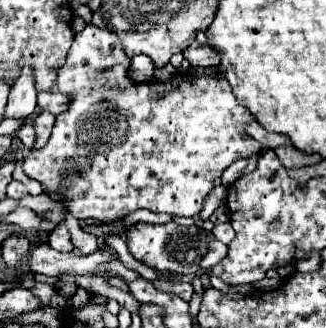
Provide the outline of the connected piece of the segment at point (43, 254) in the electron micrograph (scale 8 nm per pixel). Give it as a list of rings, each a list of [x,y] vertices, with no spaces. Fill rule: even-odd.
[[[39,244],[35,246],[29,256],[25,266],[31,272],[41,272],[47,276],[57,276],[57,274],[83,274],[83,272],[95,272],[99,274],[97,266],[101,262],[113,260],[113,256],[105,250],[95,250],[93,254],[87,256],[77,256],[75,252],[57,252],[49,244]]]

